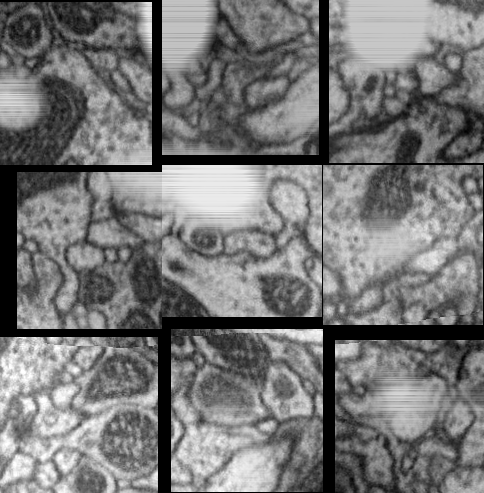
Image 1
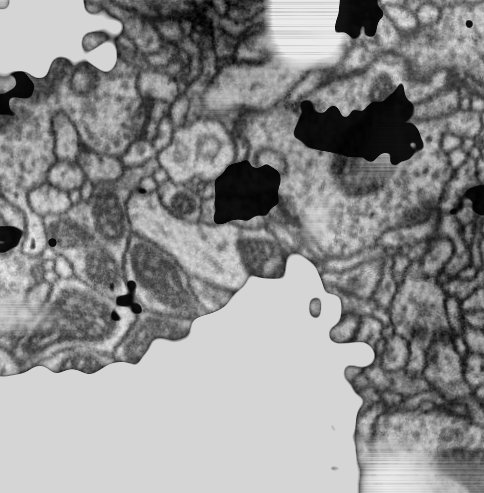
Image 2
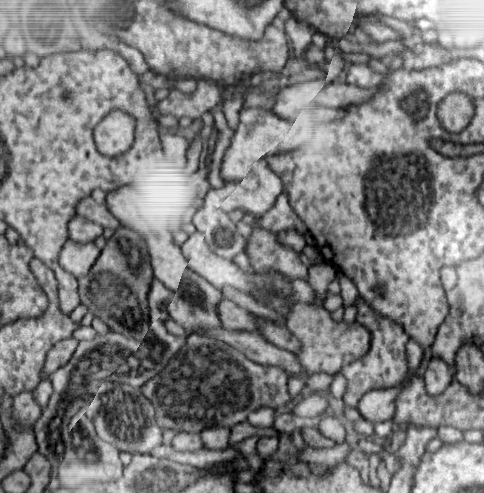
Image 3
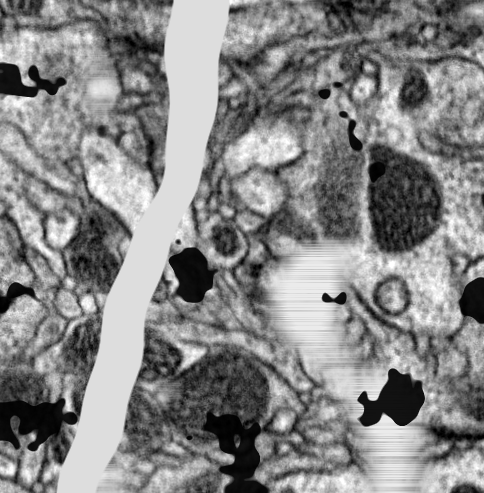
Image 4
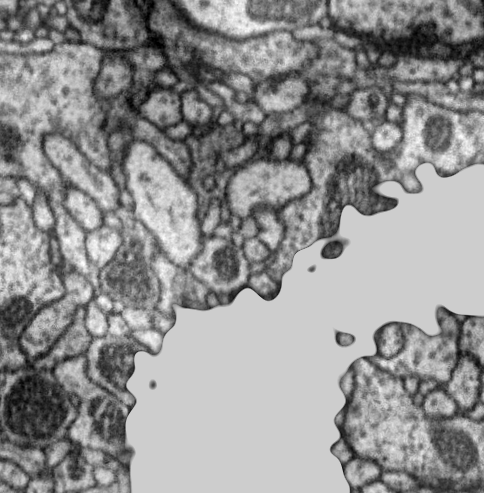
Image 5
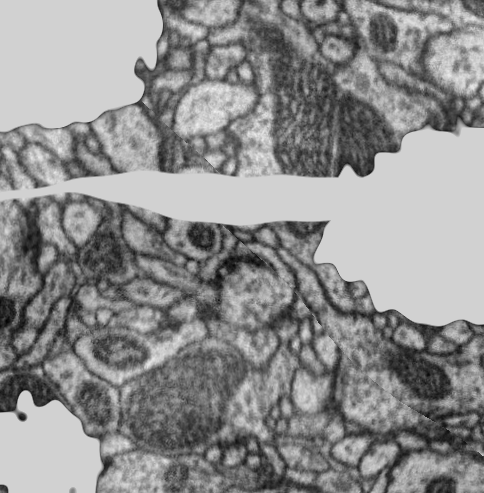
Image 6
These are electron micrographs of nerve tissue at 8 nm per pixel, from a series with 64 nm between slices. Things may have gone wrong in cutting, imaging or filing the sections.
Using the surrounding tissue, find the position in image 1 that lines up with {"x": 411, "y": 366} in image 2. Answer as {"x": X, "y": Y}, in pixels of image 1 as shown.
{"x": 476, "y": 424}

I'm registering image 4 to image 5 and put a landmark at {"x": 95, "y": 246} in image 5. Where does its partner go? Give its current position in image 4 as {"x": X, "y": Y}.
{"x": 52, "y": 227}

